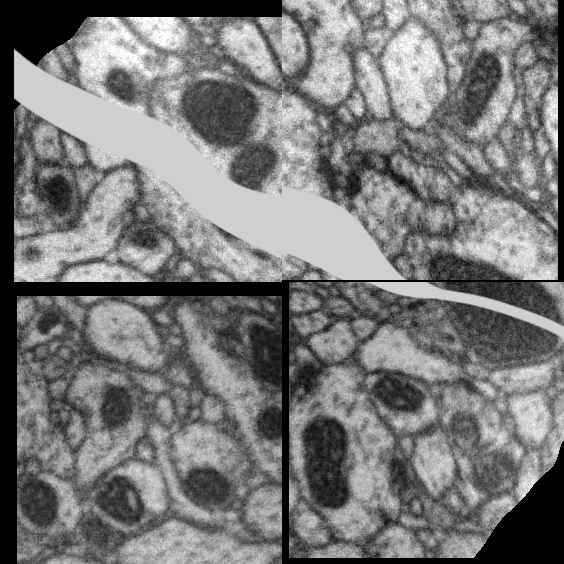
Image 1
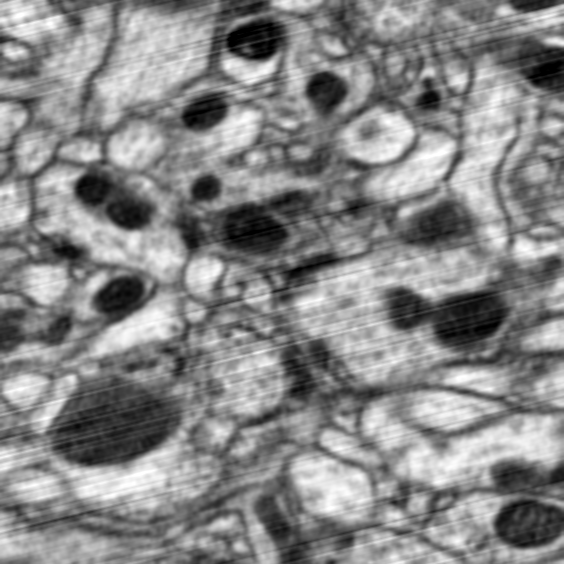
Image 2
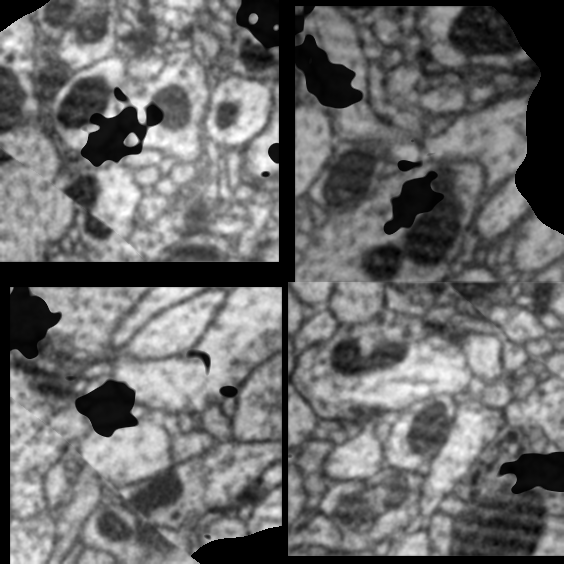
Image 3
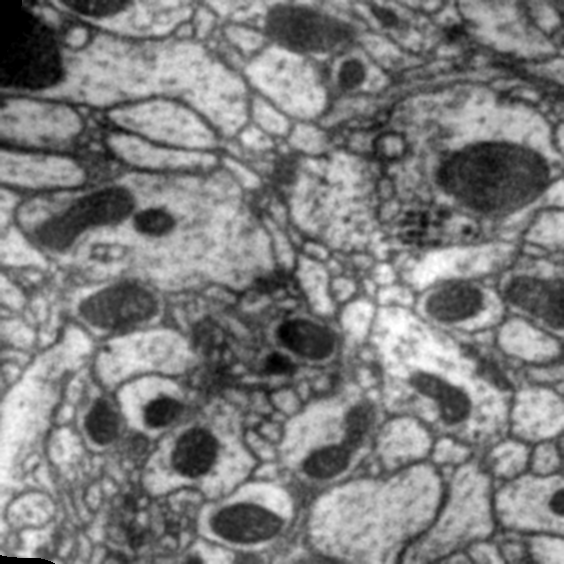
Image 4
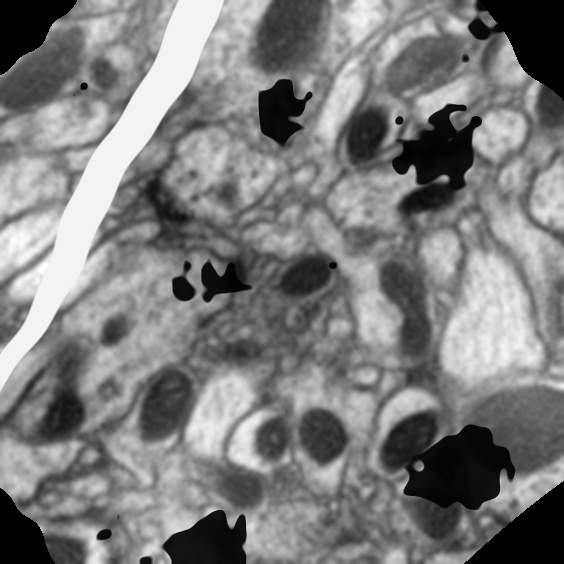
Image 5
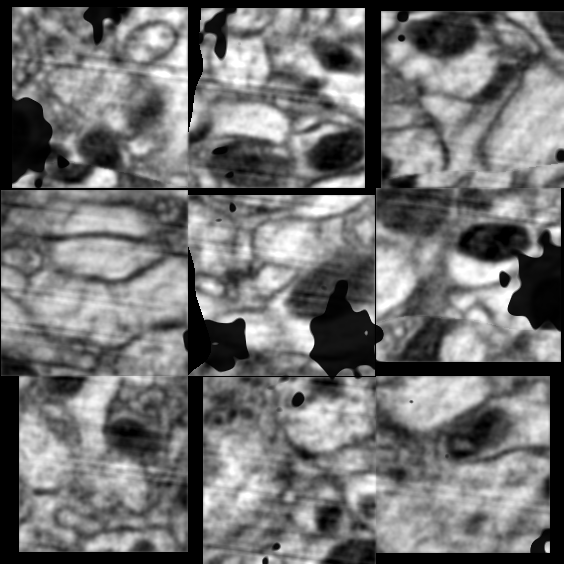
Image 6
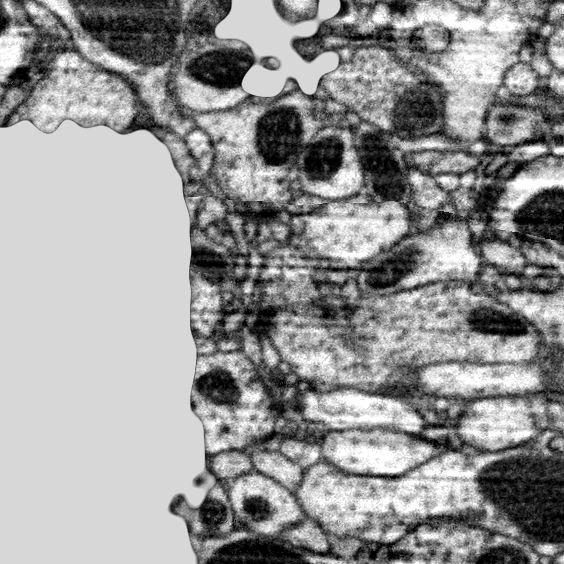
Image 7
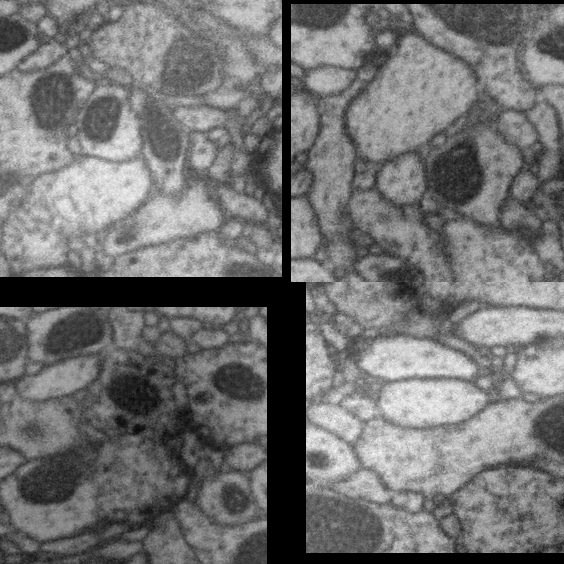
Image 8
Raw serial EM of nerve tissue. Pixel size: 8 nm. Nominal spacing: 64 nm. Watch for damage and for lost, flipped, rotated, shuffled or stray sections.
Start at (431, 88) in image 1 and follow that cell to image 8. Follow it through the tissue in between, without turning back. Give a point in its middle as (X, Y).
(322, 457)

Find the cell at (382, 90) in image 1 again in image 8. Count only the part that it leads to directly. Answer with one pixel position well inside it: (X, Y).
(337, 419)

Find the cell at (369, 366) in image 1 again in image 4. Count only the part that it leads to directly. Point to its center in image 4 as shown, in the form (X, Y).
(420, 270)

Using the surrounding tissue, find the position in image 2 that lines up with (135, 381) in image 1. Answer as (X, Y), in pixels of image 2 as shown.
(329, 115)

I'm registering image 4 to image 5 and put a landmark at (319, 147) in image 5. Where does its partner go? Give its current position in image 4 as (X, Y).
(420, 270)

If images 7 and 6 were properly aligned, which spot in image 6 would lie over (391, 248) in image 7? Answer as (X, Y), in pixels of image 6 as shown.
(467, 417)

